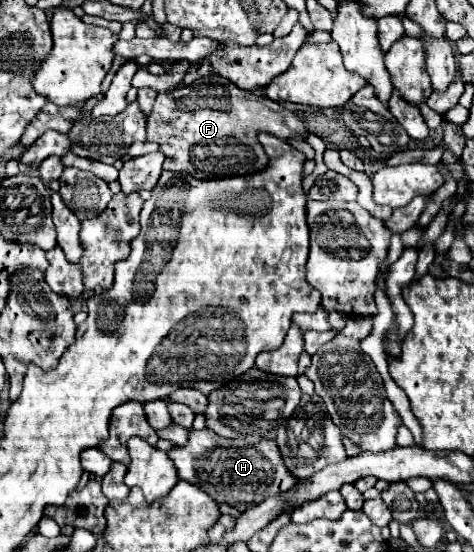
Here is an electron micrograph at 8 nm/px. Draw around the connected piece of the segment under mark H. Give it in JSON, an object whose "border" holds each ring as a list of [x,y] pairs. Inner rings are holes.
{"border":[[[209,429],[189,431],[189,443],[181,447],[171,447],[167,451],[177,467],[177,477],[181,481],[201,487],[213,501],[225,503],[237,511],[245,511],[267,497],[289,491],[297,479],[285,469],[281,453],[275,441],[261,441],[257,445],[245,445],[245,441],[225,439]]]}

